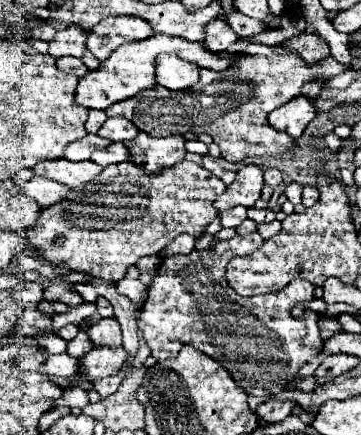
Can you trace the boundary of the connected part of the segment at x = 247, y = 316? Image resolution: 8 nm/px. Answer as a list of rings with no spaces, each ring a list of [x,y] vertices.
[[[260,233],[236,235],[228,241],[218,241],[206,251],[192,251],[188,255],[164,255],[156,277],[148,287],[148,299],[138,309],[138,329],[152,349],[154,359],[176,357],[184,343],[194,345],[206,353],[234,377],[234,381],[260,399],[270,399],[286,389],[300,367],[310,359],[322,355],[324,341],[320,339],[318,313],[304,309],[302,317],[292,315],[294,305],[314,301],[314,285],[294,279],[282,291],[240,297],[224,281],[224,271],[230,259],[250,255],[260,249],[264,239]]]

